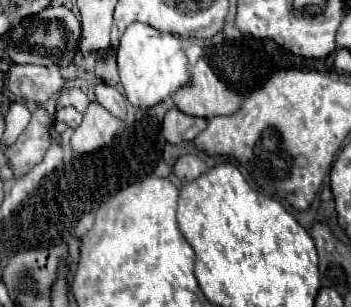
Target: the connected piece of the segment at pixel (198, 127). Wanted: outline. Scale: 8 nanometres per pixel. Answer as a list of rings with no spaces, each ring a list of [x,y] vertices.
[[[172,108],[166,112],[164,122],[162,122],[162,134],[170,144],[180,144],[180,142],[190,142],[194,140],[204,128],[206,128],[204,118],[194,118],[188,114],[182,114],[178,108]]]

